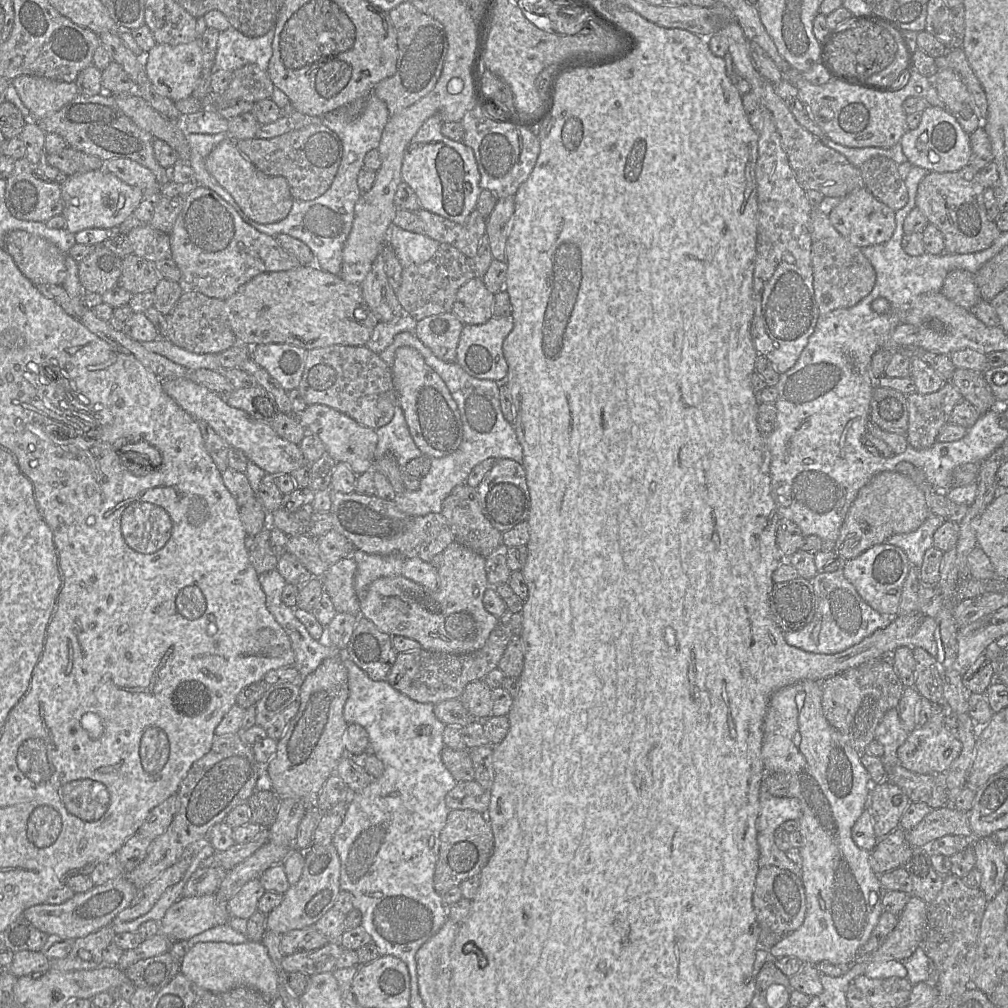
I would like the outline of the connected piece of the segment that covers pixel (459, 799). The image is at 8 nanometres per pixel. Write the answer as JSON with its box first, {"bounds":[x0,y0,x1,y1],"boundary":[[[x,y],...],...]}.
{"bounds":[445,782,490,815],"boundary":[[[458,782],[447,793],[445,804],[449,810],[474,810],[486,815],[490,805],[490,791],[482,788],[477,782]]]}

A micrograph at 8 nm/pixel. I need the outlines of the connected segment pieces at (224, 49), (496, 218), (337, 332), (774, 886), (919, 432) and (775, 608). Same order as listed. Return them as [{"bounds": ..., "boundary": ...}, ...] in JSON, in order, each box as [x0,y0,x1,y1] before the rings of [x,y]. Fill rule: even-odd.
[{"bounds":[215,27,275,71],"boundary":[[[230,27],[219,33],[215,70],[234,71],[247,64],[256,64],[266,71],[272,56],[275,27],[260,37],[248,37]]]},{"bounds":[486,196,514,262],"boundary":[[[514,196],[499,198],[486,219],[486,235],[493,258],[503,262],[506,262],[506,243],[514,209]]]},{"bounds":[225,264,379,350],"boundary":[[[315,264],[287,271],[261,273],[241,285],[225,300],[225,306],[237,342],[247,346],[284,343],[305,350],[332,345],[365,346],[379,323],[363,297],[361,285],[348,283],[339,275],[326,272]]]},{"bounds":[752,866,806,937],"boundary":[[[767,866],[756,875],[752,904],[761,931],[785,937],[799,929],[806,917],[806,896],[802,880],[791,871]]]},{"bounds":[906,382,963,450],"boundary":[[[945,382],[941,389],[934,393],[920,394],[915,392],[906,396],[909,410],[906,435],[908,443],[918,450],[930,448],[937,442],[939,432],[949,423],[953,409],[963,400],[963,396],[951,382]]]},{"bounds":[769,577,817,634],"boundary":[[[799,577],[774,584],[769,606],[773,620],[785,634],[804,629],[812,621],[817,609],[812,580]]]}]

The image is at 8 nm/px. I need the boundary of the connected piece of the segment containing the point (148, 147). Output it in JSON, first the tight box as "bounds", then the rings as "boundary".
{"bounds":[37,92,170,186],"boundary":[[[101,92],[94,96],[77,95],[59,111],[38,121],[37,123],[45,133],[55,133],[64,138],[68,147],[84,152],[88,155],[97,156],[104,162],[115,158],[134,160],[140,165],[150,169],[161,186],[168,183],[170,181],[170,171],[162,167],[154,155],[154,136],[141,129],[129,117],[127,117],[117,106],[114,96],[115,95],[110,95],[105,92]]]}

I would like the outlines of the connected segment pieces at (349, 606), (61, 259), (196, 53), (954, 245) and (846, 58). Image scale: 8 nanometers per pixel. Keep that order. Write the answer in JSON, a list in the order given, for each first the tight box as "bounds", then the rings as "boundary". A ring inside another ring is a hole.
[{"bounds":[321,556,360,617],"boundary":[[[352,556],[330,565],[321,580],[337,613],[360,617],[359,598],[354,590],[354,575],[357,564]]]},{"bounds":[3,230,66,286],"boundary":[[[12,230],[5,235],[3,249],[35,286],[63,284],[66,254],[54,243],[24,230]]]},{"bounds":[143,16,207,102],"boundary":[[[204,16],[196,20],[197,39],[188,44],[157,44],[143,55],[143,63],[146,74],[155,90],[174,102],[191,96],[196,82],[200,76],[203,59],[199,45],[199,38],[205,32],[207,26]]]},{"bounds":[916,165,1001,254],"boundary":[[[967,165],[957,172],[928,172],[919,183],[916,207],[928,223],[935,225],[942,233],[945,253],[969,254],[985,250],[1001,234],[995,221],[987,216],[984,204],[986,188],[979,181],[978,171]]]},{"bounds":[826,21,896,78],"boundary":[[[863,21],[852,29],[835,36],[826,48],[826,58],[839,74],[869,78],[889,66],[896,52],[895,40],[884,26]]]}]

